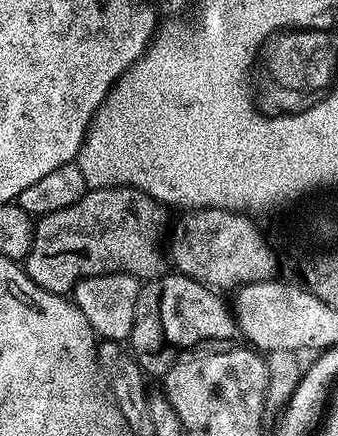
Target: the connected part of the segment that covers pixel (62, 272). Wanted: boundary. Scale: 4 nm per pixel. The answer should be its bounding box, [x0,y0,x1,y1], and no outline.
[25,185,167,295]

